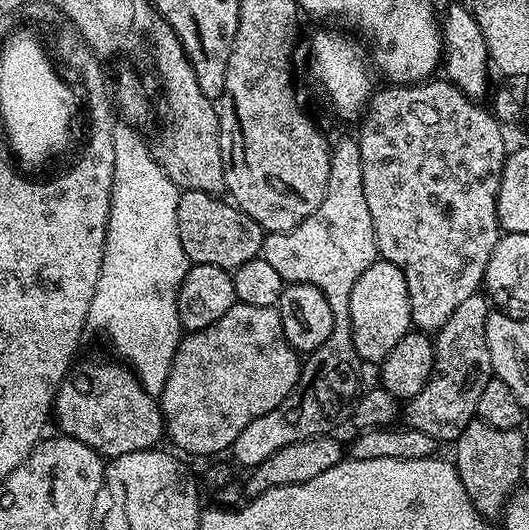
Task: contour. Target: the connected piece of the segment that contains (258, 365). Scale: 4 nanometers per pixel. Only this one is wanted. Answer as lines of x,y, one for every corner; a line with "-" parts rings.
240,303
233,305
231,311
227,311
227,315
223,315
223,319
215,319
215,323
211,323
211,327
207,327
203,331
185,333
182,336
179,347
175,351
175,359
171,363
171,371
167,375
167,383
159,398
168,440
173,440
183,452
194,453
197,457
209,457
212,453
223,452
224,449
225,452
232,450
235,439
239,439
239,431
243,431
243,427
247,427
247,423
251,423
251,419
259,419
259,415
267,415
267,411
279,407
279,403
283,403
283,399
287,399
287,395
297,386
297,379
301,376
301,367
302,362
299,360
297,350
291,347
291,343
287,343
287,339
283,335
281,314
277,312
276,308
251,307

